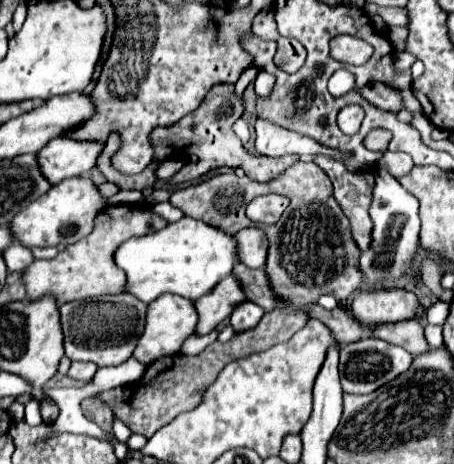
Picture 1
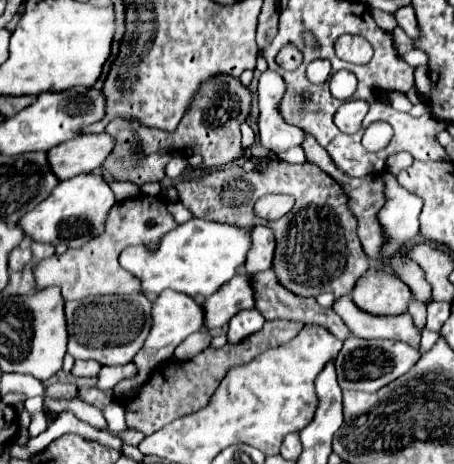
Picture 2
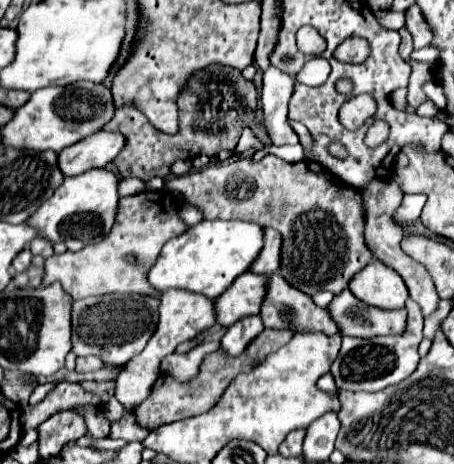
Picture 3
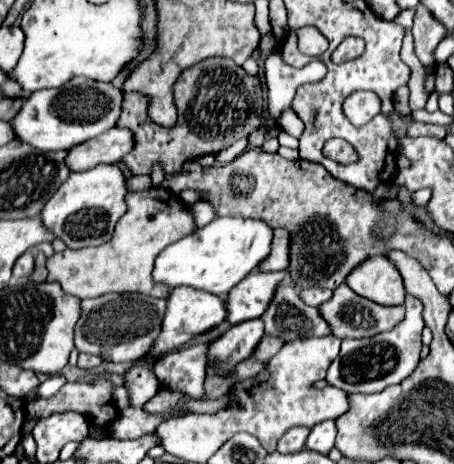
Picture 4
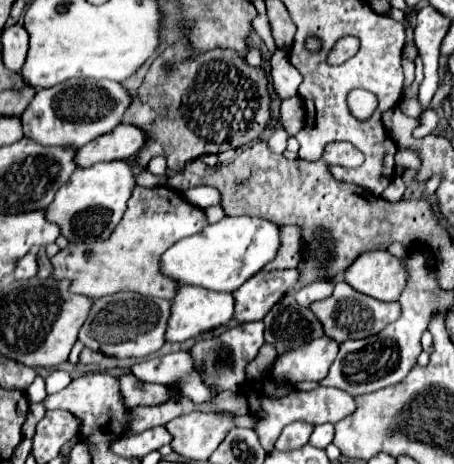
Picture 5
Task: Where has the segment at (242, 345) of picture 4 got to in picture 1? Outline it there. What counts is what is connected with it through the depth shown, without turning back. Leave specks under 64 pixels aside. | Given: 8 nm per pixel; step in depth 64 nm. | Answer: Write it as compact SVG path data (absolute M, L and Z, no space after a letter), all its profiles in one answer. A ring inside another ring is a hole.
M246 300L244 304L238 304L234 308L234 312L230 316L230 324L234 326L236 332L244 332L244 330L254 328L260 322L262 314L264 314L264 310L260 306L256 306L256 304Z

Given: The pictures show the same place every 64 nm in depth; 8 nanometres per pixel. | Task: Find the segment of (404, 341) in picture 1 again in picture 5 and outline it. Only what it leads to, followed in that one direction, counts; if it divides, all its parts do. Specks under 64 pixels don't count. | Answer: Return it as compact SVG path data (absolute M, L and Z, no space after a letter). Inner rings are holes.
M344 280L336 282L334 294L330 298L314 302L310 306L310 310L324 324L324 334L330 336L330 338L334 338L336 342L374 336L380 330L384 330L388 324L392 324L394 320L398 320L400 312L402 312L402 308L400 308L398 302L380 302L380 300L374 300L370 296L364 296L364 294L356 292L354 288L350 288Z

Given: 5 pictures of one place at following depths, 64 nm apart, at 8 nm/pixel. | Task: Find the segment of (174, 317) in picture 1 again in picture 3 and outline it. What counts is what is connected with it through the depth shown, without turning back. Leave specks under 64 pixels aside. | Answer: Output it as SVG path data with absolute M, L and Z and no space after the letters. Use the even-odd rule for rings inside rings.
M164 290L160 296L160 308L158 308L158 326L154 336L150 338L148 346L134 356L124 372L120 372L120 376L116 378L116 388L114 396L126 406L126 410L136 408L150 392L152 384L156 382L156 376L160 374L160 364L162 360L172 354L176 350L176 346L180 342L186 342L198 334L202 334L206 328L210 328L214 324L214 310L212 310L212 300L194 292L186 292L186 290Z

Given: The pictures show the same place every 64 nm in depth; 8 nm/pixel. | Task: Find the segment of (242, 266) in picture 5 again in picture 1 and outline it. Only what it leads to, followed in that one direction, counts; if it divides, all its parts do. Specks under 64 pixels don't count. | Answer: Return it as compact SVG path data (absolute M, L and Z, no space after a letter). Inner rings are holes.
M188 216L164 226L160 232L126 240L114 252L114 264L126 274L124 292L136 296L144 304L150 304L166 292L186 296L194 302L210 292L222 278L230 276L236 260L236 242L230 234Z

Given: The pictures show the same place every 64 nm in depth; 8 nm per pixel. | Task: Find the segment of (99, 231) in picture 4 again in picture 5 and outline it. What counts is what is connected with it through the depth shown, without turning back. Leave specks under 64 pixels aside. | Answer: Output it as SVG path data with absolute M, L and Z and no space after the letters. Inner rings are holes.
M114 160L94 164L90 168L76 168L66 184L56 192L52 204L46 208L48 222L60 226L60 234L68 242L96 242L106 240L126 212L126 202L134 188L132 164L128 160Z

